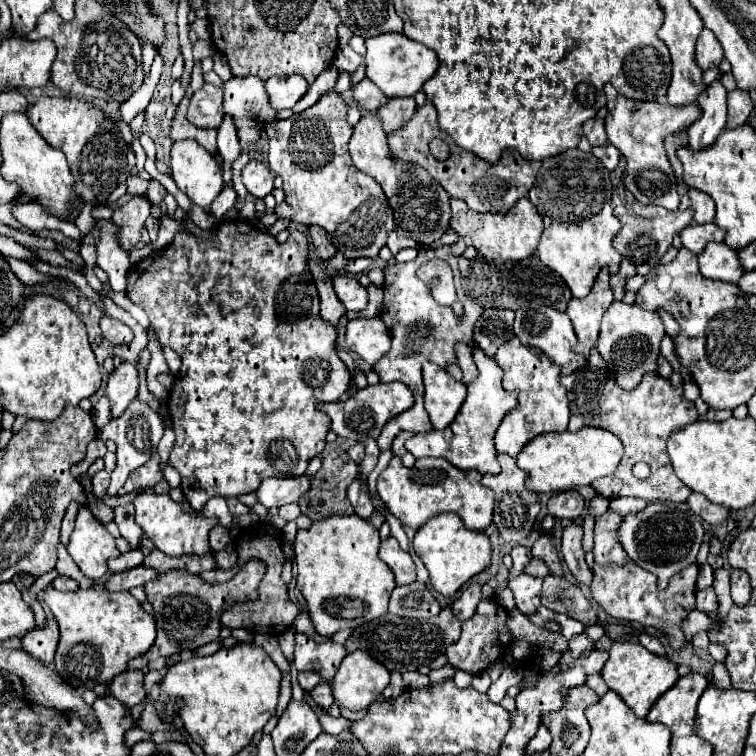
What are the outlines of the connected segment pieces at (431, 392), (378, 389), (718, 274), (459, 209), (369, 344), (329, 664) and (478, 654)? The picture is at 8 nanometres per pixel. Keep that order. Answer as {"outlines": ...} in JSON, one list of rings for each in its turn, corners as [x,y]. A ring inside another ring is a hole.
{"outlines":[[[[430,362],[422,364],[422,378],[426,388],[426,412],[430,414],[432,426],[436,430],[442,430],[456,418],[466,398],[466,384],[458,382],[444,368]]],[[[378,382],[374,386],[366,386],[366,388],[358,390],[354,396],[350,396],[346,400],[332,402],[332,404],[320,404],[318,408],[330,416],[330,420],[332,420],[330,428],[332,428],[332,432],[336,432],[336,436],[350,438],[356,442],[366,442],[368,438],[378,438],[382,426],[390,418],[408,410],[412,404],[414,404],[414,396],[412,396],[410,388],[404,386],[402,382],[388,382],[388,384]]],[[[718,242],[706,244],[698,260],[700,260],[700,272],[706,278],[738,284],[738,280],[744,276],[744,268],[738,260],[738,252],[728,248],[726,244],[718,244]]],[[[452,198],[450,206],[452,206],[450,228],[454,232],[458,232],[460,236],[468,236],[484,258],[494,260],[494,262],[516,262],[516,260],[528,258],[528,256],[532,256],[536,252],[536,246],[540,242],[544,224],[542,224],[542,216],[530,204],[528,198],[518,200],[514,204],[514,208],[510,208],[504,214],[500,214],[500,212],[496,212],[496,214],[472,212],[466,206],[466,202],[462,202],[458,198]]],[[[378,316],[348,320],[346,348],[372,366],[390,348],[390,332]]],[[[296,634],[294,666],[296,670],[314,670],[326,680],[332,680],[338,664],[346,656],[344,646],[334,642],[314,642],[306,634]]],[[[496,600],[480,602],[476,614],[462,624],[460,640],[446,648],[448,662],[454,668],[458,668],[462,672],[468,672],[472,676],[486,670],[490,666],[490,662],[494,662],[502,654],[502,648],[506,644],[510,644],[510,632],[506,630],[506,616],[508,616],[506,610]]]]}

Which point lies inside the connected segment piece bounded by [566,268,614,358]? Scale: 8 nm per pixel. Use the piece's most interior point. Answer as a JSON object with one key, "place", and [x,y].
{"place":[585,313]}

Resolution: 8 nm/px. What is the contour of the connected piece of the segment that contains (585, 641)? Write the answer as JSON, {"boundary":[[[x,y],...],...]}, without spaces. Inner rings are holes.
{"boundary":[[[582,632],[582,634],[568,640],[568,654],[570,654],[572,660],[578,660],[578,658],[590,654],[592,650],[594,650],[594,642],[588,638],[586,632]]]}

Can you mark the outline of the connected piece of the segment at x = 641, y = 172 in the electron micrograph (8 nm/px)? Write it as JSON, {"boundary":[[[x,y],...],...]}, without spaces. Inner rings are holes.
{"boundary":[[[606,84],[604,92],[608,98],[606,102],[608,114],[604,118],[608,142],[614,144],[628,162],[622,176],[624,186],[634,194],[634,198],[640,204],[658,204],[666,210],[676,210],[680,204],[680,196],[676,190],[674,172],[666,158],[664,136],[686,130],[702,114],[700,106],[698,104],[672,106],[668,102],[656,102],[656,100],[646,100],[646,102],[630,100],[626,96],[620,96],[612,84]]]}

